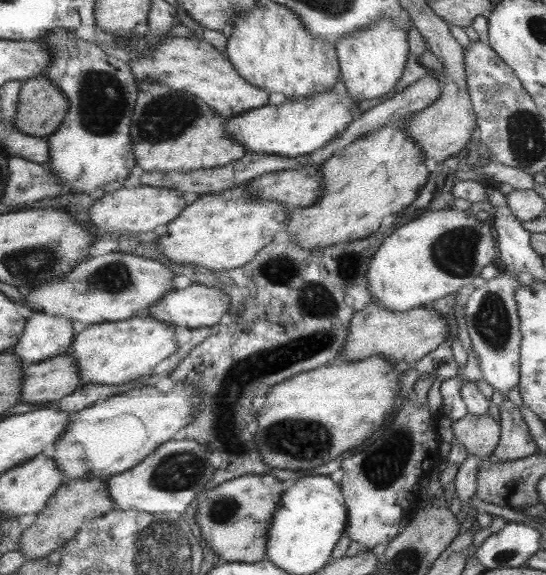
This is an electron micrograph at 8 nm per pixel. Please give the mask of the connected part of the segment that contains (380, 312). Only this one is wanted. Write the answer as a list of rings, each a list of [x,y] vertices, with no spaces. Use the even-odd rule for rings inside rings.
[[[370,302],[364,309],[354,313],[349,321],[349,336],[337,355],[338,362],[357,361],[380,355],[397,367],[398,362],[414,364],[422,356],[434,350],[448,334],[448,324],[437,310],[427,306],[417,307],[404,312],[379,307]]]

